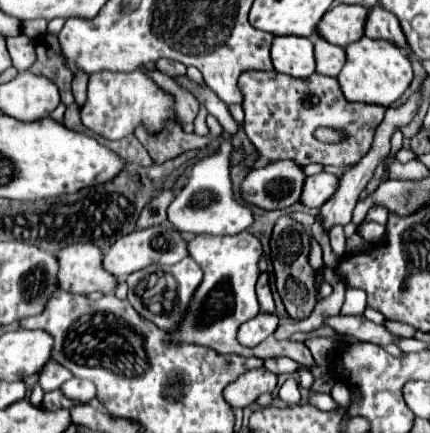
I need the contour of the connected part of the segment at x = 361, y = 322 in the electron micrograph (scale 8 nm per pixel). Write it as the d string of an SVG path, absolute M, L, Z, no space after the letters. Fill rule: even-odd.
M363 314L359 316L329 316L325 318L325 324L335 328L339 334L347 334L347 336L355 336L363 342L373 342L373 344L393 344L397 338L393 334L387 332L385 326L373 324L369 322Z

